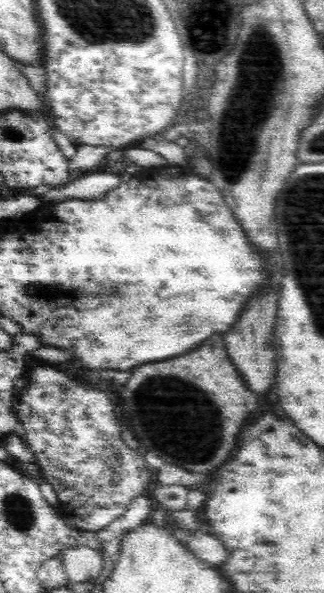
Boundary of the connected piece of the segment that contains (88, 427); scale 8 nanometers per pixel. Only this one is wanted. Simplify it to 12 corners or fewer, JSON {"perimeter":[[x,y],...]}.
{"perimeter":[[34,367],[17,417],[59,511],[96,532],[154,473],[110,397]]}

